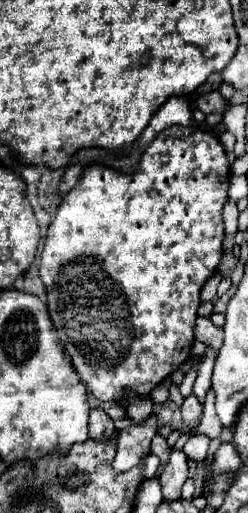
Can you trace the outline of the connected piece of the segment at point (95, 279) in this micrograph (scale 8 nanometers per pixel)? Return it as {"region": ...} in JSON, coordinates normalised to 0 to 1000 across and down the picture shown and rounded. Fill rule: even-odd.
{"region":[[[690,246],[681,257],[657,265],[633,265],[593,296],[577,300],[552,331],[536,339],[488,339],[440,324],[415,320],[367,320],[343,335],[319,359],[254,386],[254,398],[230,409],[222,429],[198,441],[198,456],[181,468],[181,483],[165,491],[165,519],[157,538],[190,565],[190,600],[214,624],[214,635],[230,639],[230,651],[246,667],[262,671],[262,682],[294,706],[294,717],[310,721],[319,737],[343,745],[351,760],[375,764],[375,772],[407,784],[496,784],[504,760],[528,760],[560,772],[601,772],[609,760],[665,741],[681,729],[698,729],[730,710],[746,710],[770,698],[770,678],[786,667],[778,643],[794,624],[794,600],[810,593],[802,569],[819,554],[867,534],[891,503],[899,503],[899,398],[915,394],[915,359],[923,359],[923,316],[907,304],[907,292],[867,261],[810,257],[754,246]]]}

